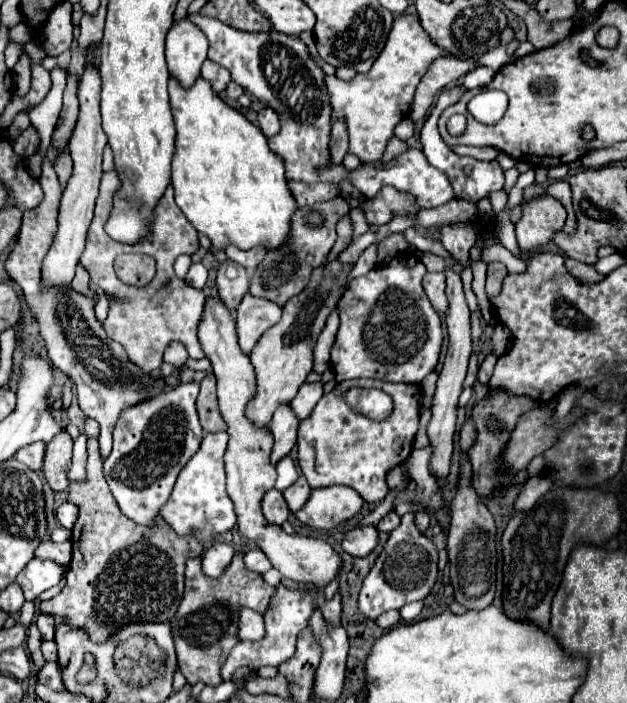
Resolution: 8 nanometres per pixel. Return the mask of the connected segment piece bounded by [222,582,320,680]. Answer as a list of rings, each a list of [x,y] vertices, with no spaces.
[[[280,582],[274,588],[274,594],[270,598],[268,610],[264,612],[264,626],[266,626],[266,636],[258,642],[250,642],[250,640],[240,640],[226,664],[222,666],[222,678],[224,680],[232,680],[234,672],[238,668],[250,668],[250,670],[258,670],[260,666],[278,666],[282,662],[286,662],[290,656],[294,656],[296,652],[296,638],[300,634],[302,628],[308,626],[312,612],[318,608],[318,598],[320,598],[320,590],[318,588],[308,588],[308,586],[300,586],[300,584],[284,584]]]

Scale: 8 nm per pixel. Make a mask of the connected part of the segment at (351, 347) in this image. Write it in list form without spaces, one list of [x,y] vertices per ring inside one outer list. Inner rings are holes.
[[[412,252],[398,254],[386,266],[372,268],[346,288],[338,302],[340,328],[332,346],[336,382],[348,378],[376,378],[384,382],[422,382],[438,364],[442,322],[422,288],[426,266]]]

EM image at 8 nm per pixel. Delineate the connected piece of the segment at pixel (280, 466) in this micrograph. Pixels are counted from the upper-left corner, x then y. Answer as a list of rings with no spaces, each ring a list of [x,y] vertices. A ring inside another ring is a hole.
[[[284,456],[282,460],[278,460],[276,464],[276,472],[278,472],[278,478],[276,478],[276,490],[286,490],[290,484],[294,484],[294,480],[298,478],[298,470],[292,462],[290,456]]]

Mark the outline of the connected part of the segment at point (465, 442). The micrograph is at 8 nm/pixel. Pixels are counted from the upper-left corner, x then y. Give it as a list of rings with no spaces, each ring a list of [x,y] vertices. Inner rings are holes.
[[[466,420],[460,430],[460,446],[466,452],[470,448],[470,444],[474,444],[474,424],[470,424],[470,420]]]

